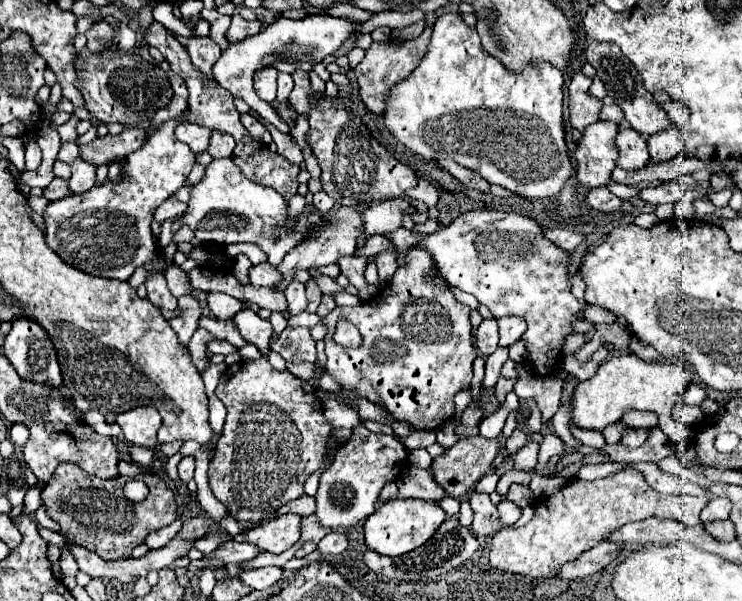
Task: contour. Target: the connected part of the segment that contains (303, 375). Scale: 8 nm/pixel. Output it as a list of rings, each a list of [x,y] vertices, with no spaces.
[[[302,362],[302,364],[288,364],[288,370],[300,378],[300,380],[310,380],[314,374],[314,364],[310,362]]]

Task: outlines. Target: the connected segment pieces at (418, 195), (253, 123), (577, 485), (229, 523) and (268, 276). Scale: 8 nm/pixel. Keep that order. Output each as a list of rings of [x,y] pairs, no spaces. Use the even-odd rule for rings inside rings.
[[[422,178],[418,180],[418,186],[416,186],[416,188],[412,188],[410,192],[406,192],[406,196],[412,198],[412,200],[424,202],[428,208],[436,206],[436,202],[438,202],[438,192],[436,192],[436,188],[434,188],[428,180],[422,180]]]
[[[242,114],[240,120],[242,120],[242,124],[246,126],[246,130],[250,132],[250,136],[252,136],[254,140],[260,140],[260,144],[270,144],[272,136],[270,136],[270,132],[266,130],[266,126],[262,126],[262,124],[260,124],[256,118],[252,118],[250,114]]]
[[[626,468],[594,482],[570,480],[558,494],[536,502],[534,518],[522,526],[506,526],[494,536],[494,568],[530,578],[552,578],[562,562],[598,546],[612,530],[646,518],[672,518],[684,526],[698,526],[708,498],[660,494],[648,486],[642,472]]]
[[[226,516],[226,518],[222,520],[222,528],[224,528],[230,536],[236,536],[236,534],[240,534],[240,532],[246,530],[246,526],[244,526],[244,524],[238,524],[232,516]]]
[[[268,262],[252,266],[248,270],[248,278],[250,278],[252,286],[276,286],[276,282],[280,280],[276,268],[272,264],[268,264]]]

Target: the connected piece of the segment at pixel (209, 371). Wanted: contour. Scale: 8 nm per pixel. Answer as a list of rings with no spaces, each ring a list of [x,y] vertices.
[[[222,362],[219,364],[209,366],[203,373],[202,379],[204,381],[206,392],[215,392],[220,376],[224,373],[228,366]]]

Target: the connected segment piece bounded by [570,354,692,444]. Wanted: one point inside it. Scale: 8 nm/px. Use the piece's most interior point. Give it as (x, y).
(623, 383)

